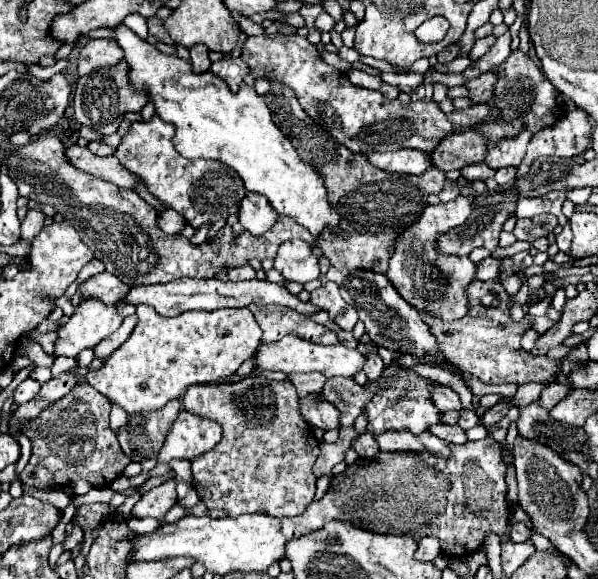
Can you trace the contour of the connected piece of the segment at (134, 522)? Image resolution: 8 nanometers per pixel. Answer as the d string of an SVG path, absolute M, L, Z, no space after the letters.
M146 518L146 519L132 519L127 522L130 530L138 532L139 534L153 532L159 526L157 519Z

